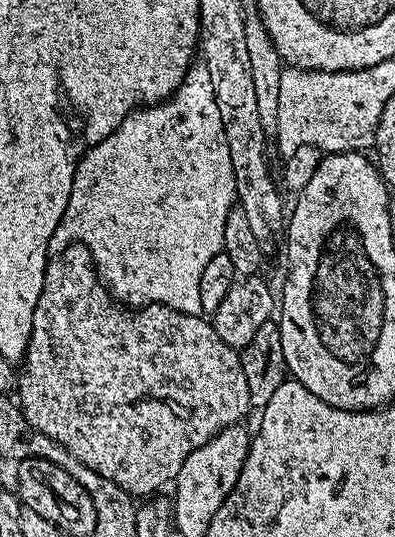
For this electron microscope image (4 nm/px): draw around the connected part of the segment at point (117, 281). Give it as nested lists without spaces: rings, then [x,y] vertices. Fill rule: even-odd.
[[[195,63],[188,68],[187,80],[179,86],[174,97],[168,97],[166,101],[160,101],[158,105],[140,107],[132,111],[108,137],[101,139],[101,143],[92,145],[87,150],[86,155],[80,159],[75,172],[69,203],[65,211],[58,217],[59,222],[53,231],[53,239],[47,241],[47,251],[48,254],[54,255],[65,251],[65,247],[70,245],[83,245],[91,253],[91,258],[95,261],[95,268],[114,300],[127,307],[164,305],[197,317],[203,313],[201,274],[205,271],[205,266],[209,264],[209,259],[213,259],[213,255],[224,252],[225,219],[229,219],[229,211],[236,201],[233,159],[229,159],[229,143],[225,143],[221,111],[217,111],[217,99],[213,91],[211,76],[206,64]]]

